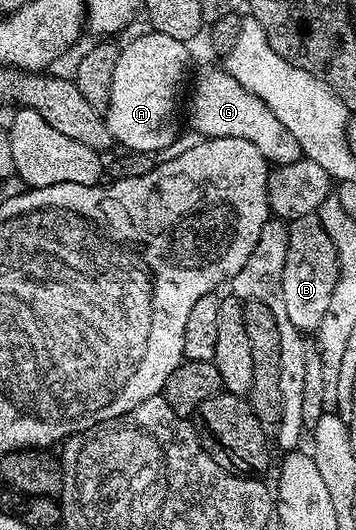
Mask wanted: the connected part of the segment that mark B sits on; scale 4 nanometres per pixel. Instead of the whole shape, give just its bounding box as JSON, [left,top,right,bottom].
[282,213,339,332]

